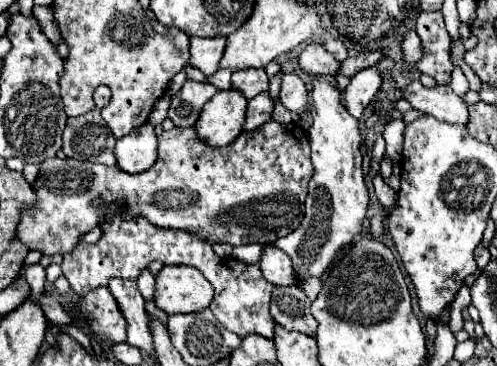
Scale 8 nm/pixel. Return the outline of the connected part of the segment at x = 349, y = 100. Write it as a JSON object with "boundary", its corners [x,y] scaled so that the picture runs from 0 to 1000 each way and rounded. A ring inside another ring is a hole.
{"boundary":[[[740,180],[708,208],[700,240],[692,246],[692,284],[712,322],[728,322],[736,290],[753,273],[769,235],[769,202],[757,180]]]}

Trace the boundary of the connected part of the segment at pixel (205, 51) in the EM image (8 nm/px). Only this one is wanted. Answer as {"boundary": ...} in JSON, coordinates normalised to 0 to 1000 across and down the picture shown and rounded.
{"boundary":[[[382,104],[382,120],[382,175],[402,186],[414,213],[423,213],[443,180],[455,104]]]}

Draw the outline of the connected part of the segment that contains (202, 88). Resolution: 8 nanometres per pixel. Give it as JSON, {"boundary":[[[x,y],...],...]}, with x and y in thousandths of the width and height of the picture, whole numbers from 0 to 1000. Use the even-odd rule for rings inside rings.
{"boundary":[[[374,219],[370,235],[346,262],[338,317],[354,344],[390,344],[406,306],[406,290],[439,251],[423,224]]]}

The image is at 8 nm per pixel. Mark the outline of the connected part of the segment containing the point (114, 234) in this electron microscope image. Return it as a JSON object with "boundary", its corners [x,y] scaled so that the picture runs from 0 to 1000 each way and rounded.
{"boundary":[[[217,596],[217,607],[209,607],[205,623],[209,645],[201,661],[193,667],[161,667],[153,672],[141,694],[129,694],[129,716],[125,716],[125,743],[133,754],[133,765],[141,770],[141,787],[169,809],[181,792],[197,787],[197,781],[217,781],[217,760],[237,754],[237,760],[254,760],[254,765],[274,765],[278,749],[306,716],[306,710],[322,710],[326,721],[378,721],[398,732],[410,760],[427,776],[431,787],[431,820],[423,831],[427,858],[471,913],[479,913],[483,923],[499,918],[499,913],[523,913],[531,923],[551,923],[551,896],[555,880],[539,852],[539,831],[543,831],[543,803],[547,803],[547,776],[539,765],[527,760],[523,743],[523,721],[451,721],[447,705],[439,705],[427,683],[427,667],[414,667],[406,656],[398,656],[398,645],[378,639],[370,628],[326,628],[310,612],[302,612],[290,596],[270,596],[262,607],[249,607],[241,596]]]}

